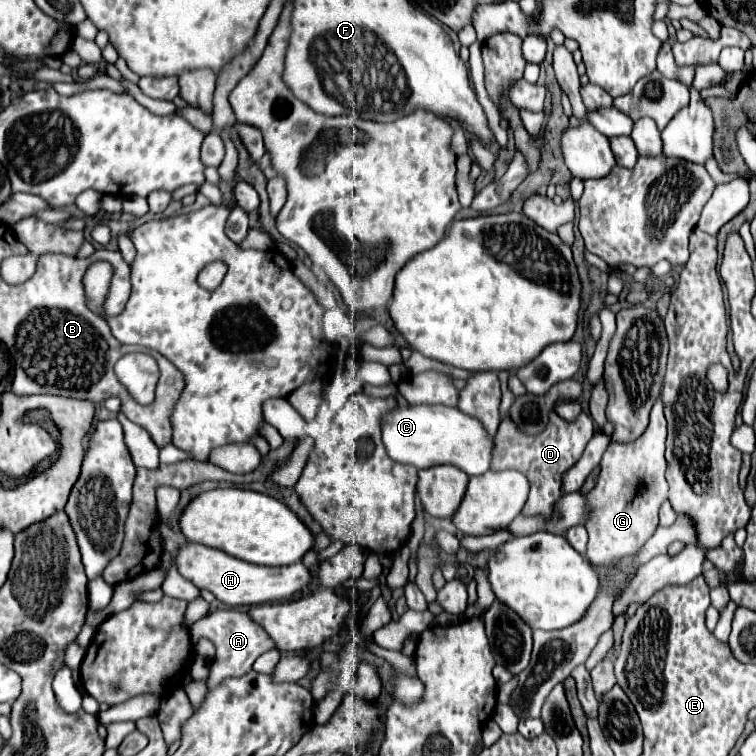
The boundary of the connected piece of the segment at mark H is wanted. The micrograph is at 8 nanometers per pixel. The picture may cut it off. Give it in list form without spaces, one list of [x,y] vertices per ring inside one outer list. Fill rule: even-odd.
[[[185,543],[175,553],[177,571],[191,581],[197,589],[211,591],[227,607],[251,607],[261,603],[277,603],[293,597],[303,591],[313,579],[311,571],[303,563],[293,563],[285,567],[263,567],[251,565],[241,559],[235,559],[219,549],[209,549],[197,543]]]

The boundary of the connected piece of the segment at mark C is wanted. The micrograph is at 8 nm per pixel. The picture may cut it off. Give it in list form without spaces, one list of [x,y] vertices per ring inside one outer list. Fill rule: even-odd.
[[[397,405],[381,417],[381,433],[387,455],[397,463],[407,463],[417,469],[447,463],[459,467],[467,475],[483,475],[491,465],[493,437],[487,435],[477,419],[463,415],[457,407]]]

